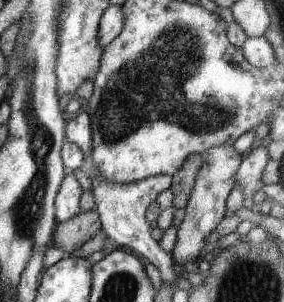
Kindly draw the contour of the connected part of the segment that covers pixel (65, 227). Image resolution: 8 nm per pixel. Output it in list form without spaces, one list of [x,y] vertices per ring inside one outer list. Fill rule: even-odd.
[[[94,209],[77,213],[65,222],[57,222],[50,244],[52,247],[60,248],[62,253],[68,256],[74,254],[100,228],[99,217]]]

